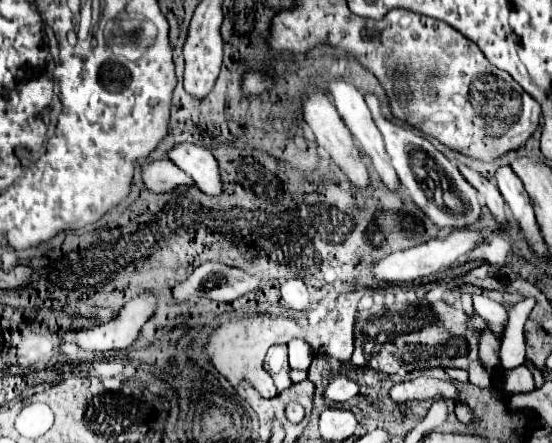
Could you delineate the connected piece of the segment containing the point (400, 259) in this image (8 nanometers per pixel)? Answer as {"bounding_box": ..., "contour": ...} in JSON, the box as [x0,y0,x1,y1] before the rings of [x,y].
{"bounding_box":[374,227,486,285],"contour":[[[464,227],[464,229],[454,229],[450,235],[446,237],[434,237],[422,245],[416,245],[412,249],[406,249],[406,251],[396,251],[392,255],[388,255],[384,261],[380,261],[376,267],[374,267],[374,277],[382,279],[382,281],[388,281],[388,283],[396,283],[400,285],[400,281],[416,281],[418,277],[426,277],[426,275],[432,275],[432,273],[438,273],[442,269],[448,269],[448,267],[456,267],[456,265],[462,265],[466,255],[476,247],[480,245],[482,241],[486,239],[486,235],[482,231],[478,231],[476,227]]]}

